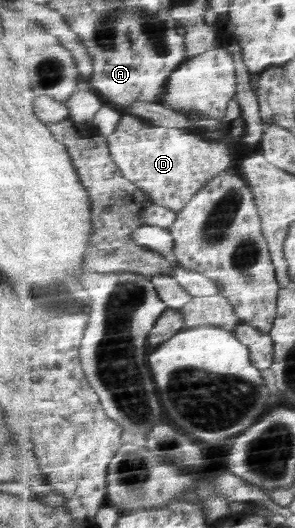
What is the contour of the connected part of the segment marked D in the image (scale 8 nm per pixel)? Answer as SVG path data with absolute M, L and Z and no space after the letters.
M124 113L118 130L110 135L110 150L119 169L130 180L134 181L156 204L171 208L176 212L183 211L188 203L219 174L238 169L239 160L236 146L230 142L205 139L196 133L188 133L181 128L166 128L165 125L154 124L131 113Z

